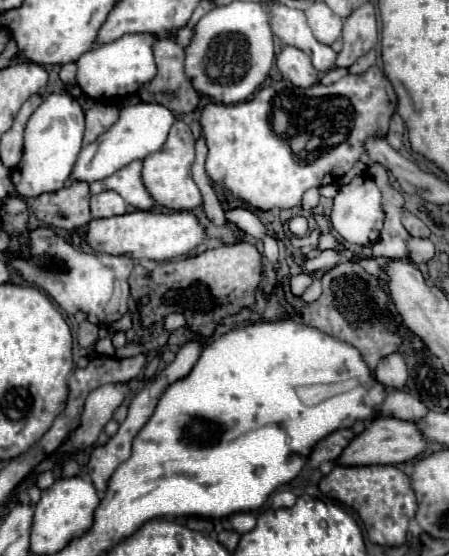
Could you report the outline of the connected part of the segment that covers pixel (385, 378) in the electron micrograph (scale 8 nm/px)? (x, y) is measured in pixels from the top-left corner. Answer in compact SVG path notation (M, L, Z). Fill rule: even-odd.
M393 353L385 359L381 359L381 363L377 365L375 377L381 385L385 387L393 387L393 389L401 389L407 381L407 365L403 361L403 357L399 353Z

